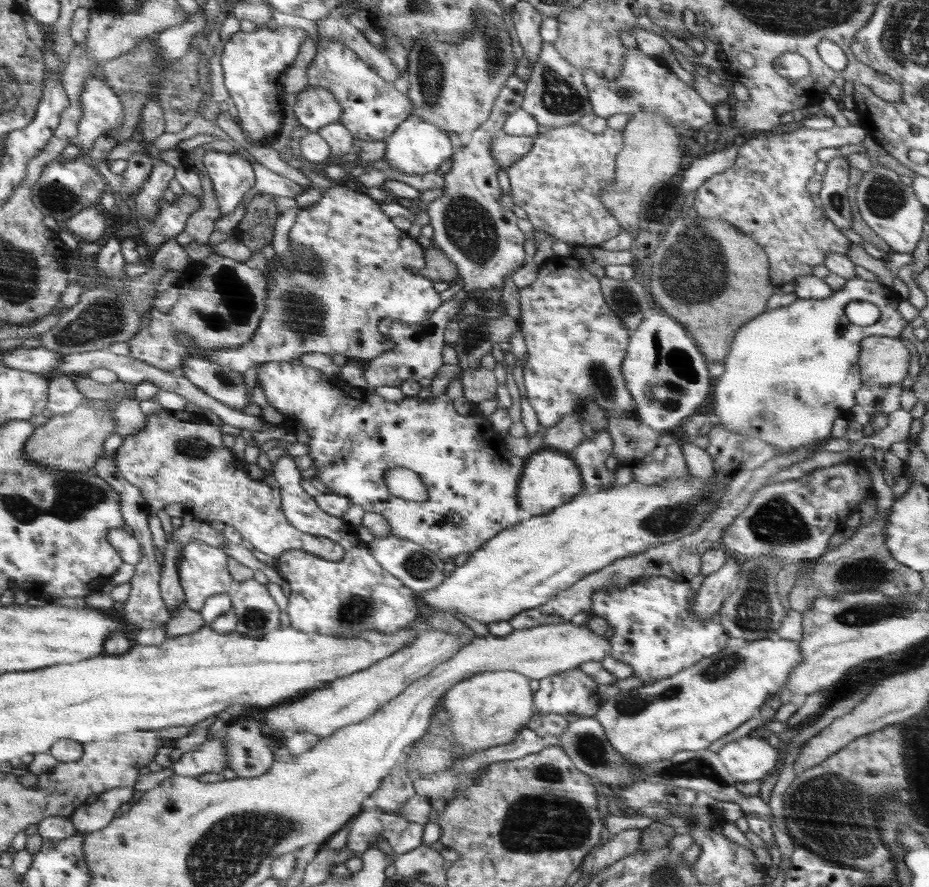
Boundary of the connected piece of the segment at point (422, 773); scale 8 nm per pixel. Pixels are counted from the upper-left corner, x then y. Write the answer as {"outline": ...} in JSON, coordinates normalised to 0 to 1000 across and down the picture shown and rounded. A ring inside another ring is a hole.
{"outline":[[[551,754],[508,761],[487,773],[473,791],[479,796],[483,809],[479,814],[464,812],[460,828],[440,841],[440,848],[437,846],[436,855],[428,861],[443,879],[483,868],[491,857],[521,843],[550,838],[575,806],[568,762]]]}

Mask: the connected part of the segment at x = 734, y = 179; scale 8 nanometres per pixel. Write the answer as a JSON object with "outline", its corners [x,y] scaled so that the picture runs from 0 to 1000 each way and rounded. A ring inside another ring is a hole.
{"outline":[[[913,141],[895,144],[867,145],[860,143],[850,150],[836,153],[818,153],[812,151],[798,158],[798,166],[788,188],[776,196],[766,198],[750,212],[747,232],[751,244],[764,247],[780,248],[802,265],[809,267],[828,291],[828,307],[831,320],[839,328],[842,321],[854,319],[861,311],[876,311],[874,301],[884,298],[887,290],[895,284],[911,286],[917,273],[891,248],[883,234],[874,227],[869,215],[871,200],[875,197],[875,188],[881,183],[879,172],[887,167],[903,167],[924,163],[932,156],[932,148],[926,141]]]}

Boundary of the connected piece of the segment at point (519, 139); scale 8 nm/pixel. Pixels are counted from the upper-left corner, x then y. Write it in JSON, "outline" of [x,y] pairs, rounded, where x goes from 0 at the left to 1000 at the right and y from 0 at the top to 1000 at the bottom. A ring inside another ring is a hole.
{"outline":[[[540,149],[530,160],[530,177],[534,185],[545,192],[551,185],[559,184],[561,179],[576,163],[576,154],[573,153],[545,153]]]}

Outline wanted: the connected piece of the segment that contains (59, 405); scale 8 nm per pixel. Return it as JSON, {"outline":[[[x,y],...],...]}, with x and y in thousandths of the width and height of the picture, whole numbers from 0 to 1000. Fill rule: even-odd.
{"outline":[[[65,423],[54,426],[53,453],[51,460],[57,469],[75,467],[91,453],[93,448],[87,444],[76,424]]]}

